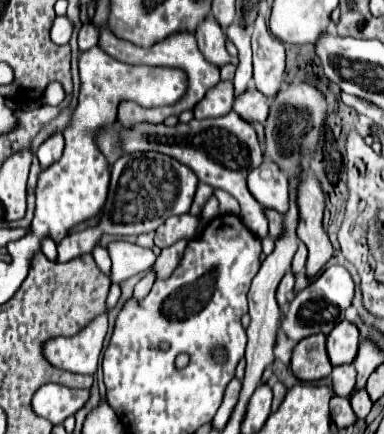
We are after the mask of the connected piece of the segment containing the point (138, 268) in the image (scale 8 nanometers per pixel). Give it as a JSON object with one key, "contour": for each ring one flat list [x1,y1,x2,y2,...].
{"contour":[[112,242,108,246,108,252,112,258,110,280,116,284,130,276,150,270,156,262,156,254,150,248,142,248,130,242]]}

